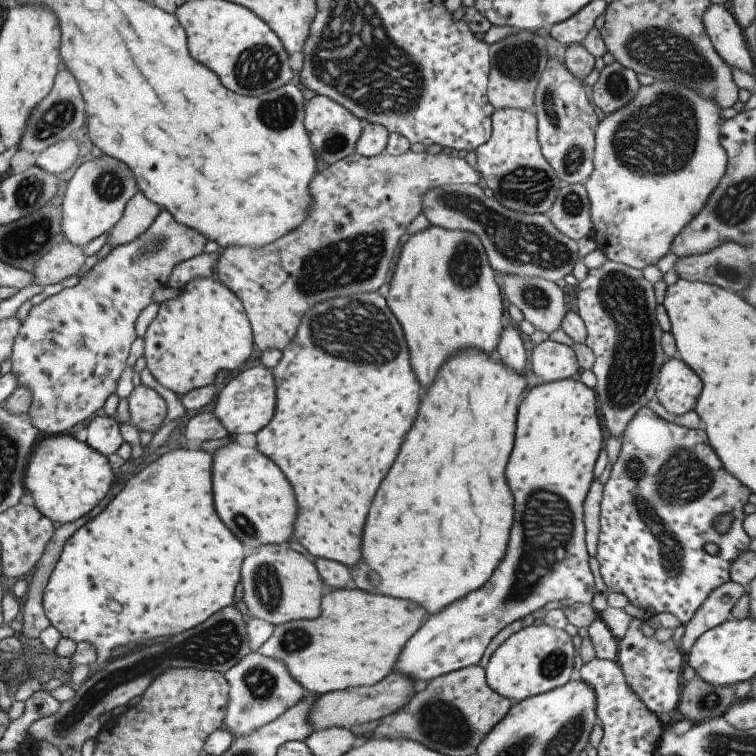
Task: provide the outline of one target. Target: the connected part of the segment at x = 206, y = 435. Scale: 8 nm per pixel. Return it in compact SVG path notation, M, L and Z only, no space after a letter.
M201 412L201 414L195 414L187 420L183 436L185 436L189 445L196 446L201 442L225 438L228 434L211 412Z

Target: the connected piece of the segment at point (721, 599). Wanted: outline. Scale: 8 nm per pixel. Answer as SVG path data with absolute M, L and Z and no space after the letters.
M733 580L715 588L699 606L699 610L693 614L693 618L683 625L683 636L678 644L683 654L691 650L693 642L703 632L727 621L733 606L745 593L746 589L741 584L735 584Z

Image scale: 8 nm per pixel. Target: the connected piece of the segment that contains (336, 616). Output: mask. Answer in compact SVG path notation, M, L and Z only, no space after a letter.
M333 589L324 592L320 600L321 614L313 620L294 620L273 627L271 636L263 642L257 654L279 660L289 676L303 686L305 693L325 694L349 687L371 686L393 673L393 664L405 642L417 632L428 613L411 600L371 594L363 590Z

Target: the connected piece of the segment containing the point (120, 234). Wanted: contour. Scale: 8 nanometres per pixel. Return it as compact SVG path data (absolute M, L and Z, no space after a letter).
M138 190L125 204L123 216L111 227L111 230L108 230L105 242L113 248L135 240L139 234L143 234L149 228L149 224L155 220L160 209L160 206L149 202Z

